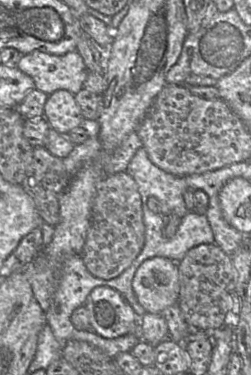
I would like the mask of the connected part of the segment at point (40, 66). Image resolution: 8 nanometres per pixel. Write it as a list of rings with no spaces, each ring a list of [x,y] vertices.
[[[35,50],[24,54],[16,66],[32,77],[36,89],[47,95],[60,89],[75,95],[83,88],[88,75],[77,50],[61,56]]]

